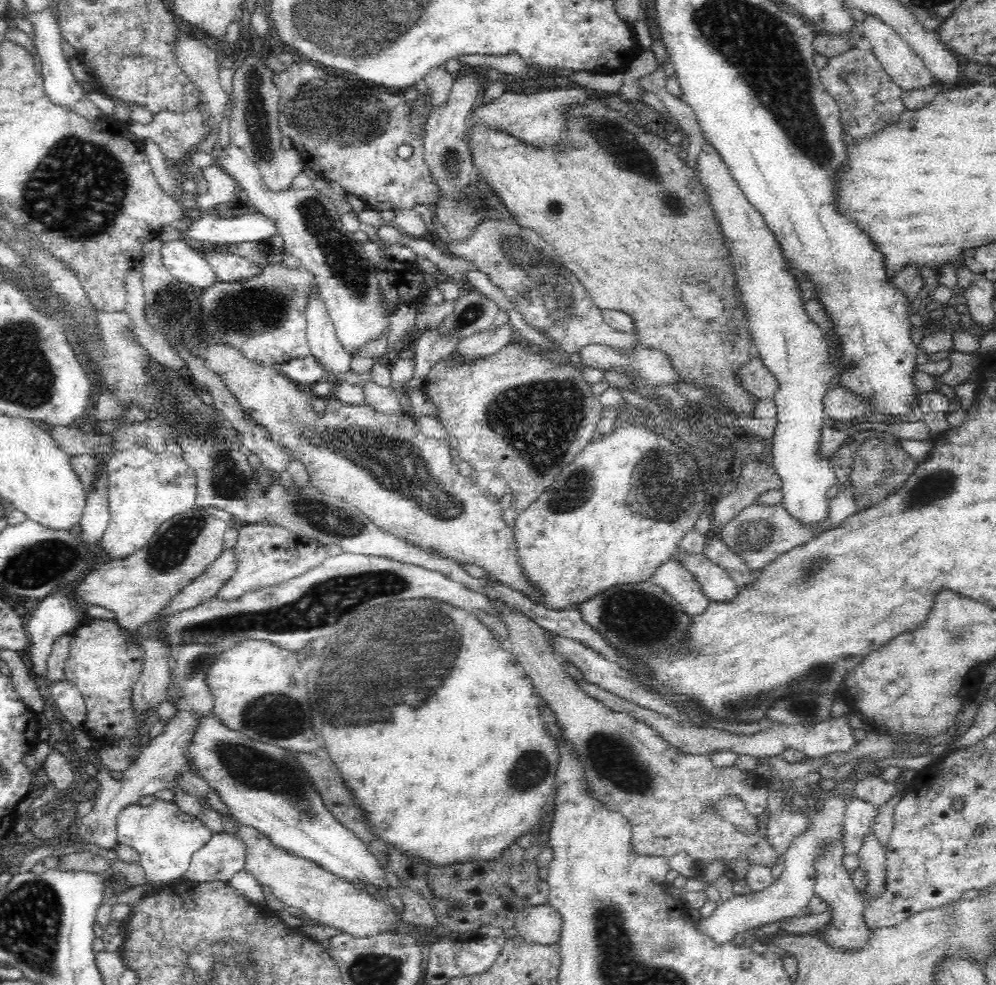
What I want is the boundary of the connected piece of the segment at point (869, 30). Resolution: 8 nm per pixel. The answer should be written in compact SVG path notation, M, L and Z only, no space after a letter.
M867 15L862 31L863 36L870 42L871 50L882 65L882 69L886 71L890 81L902 89L902 92L917 91L932 86L935 78L918 58L918 55L908 46L908 43L894 32L894 29L880 22L880 19Z

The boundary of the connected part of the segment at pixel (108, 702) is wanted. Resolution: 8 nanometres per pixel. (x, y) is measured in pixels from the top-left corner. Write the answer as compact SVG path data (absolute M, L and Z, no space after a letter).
M91 618L74 629L68 642L68 658L64 660L64 676L81 692L87 708L85 728L89 736L102 740L118 740L134 728L130 700L133 686L145 664L145 650L126 640L120 626L112 619Z

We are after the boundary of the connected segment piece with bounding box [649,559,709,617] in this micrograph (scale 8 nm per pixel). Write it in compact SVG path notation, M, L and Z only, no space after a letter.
M669 559L658 564L649 581L662 588L678 604L679 610L689 617L706 608L709 599L704 596L690 571L682 568L676 560Z

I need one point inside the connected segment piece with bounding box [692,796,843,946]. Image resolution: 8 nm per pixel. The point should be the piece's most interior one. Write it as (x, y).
(790, 893)

